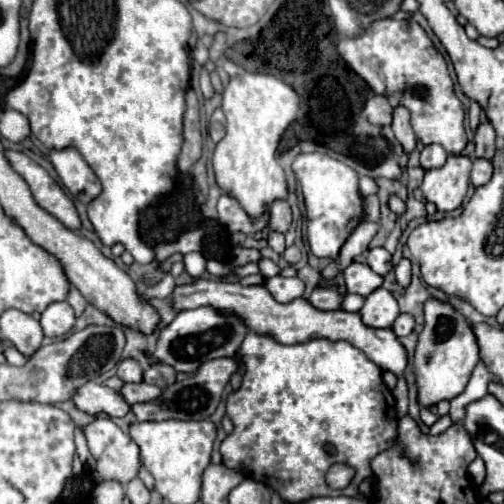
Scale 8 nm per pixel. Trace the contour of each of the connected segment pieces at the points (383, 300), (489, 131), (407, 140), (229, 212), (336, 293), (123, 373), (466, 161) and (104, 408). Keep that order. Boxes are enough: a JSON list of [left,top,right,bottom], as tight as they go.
[[360,287,400,329],[474,123,496,161],[392,107,416,155],[218,195,266,235],[308,283,344,311],[116,359,142,383],[420,155,472,211],[72,381,130,419]]

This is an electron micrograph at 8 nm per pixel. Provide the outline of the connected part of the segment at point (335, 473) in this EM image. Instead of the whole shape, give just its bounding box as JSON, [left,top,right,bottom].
[326,463,356,489]

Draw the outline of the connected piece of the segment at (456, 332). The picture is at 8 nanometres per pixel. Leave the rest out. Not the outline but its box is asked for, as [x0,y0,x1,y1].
[412,299,480,407]

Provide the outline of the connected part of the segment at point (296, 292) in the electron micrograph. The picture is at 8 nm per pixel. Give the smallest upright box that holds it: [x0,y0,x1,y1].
[266,277,304,303]

